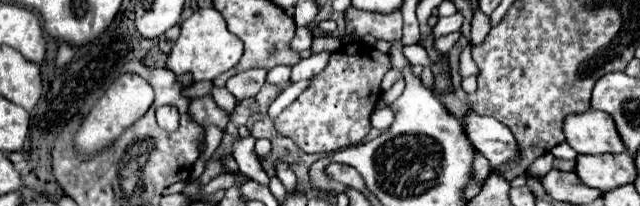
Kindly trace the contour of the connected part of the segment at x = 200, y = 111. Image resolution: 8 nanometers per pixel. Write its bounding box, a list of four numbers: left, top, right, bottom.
[191,96,227,130]

